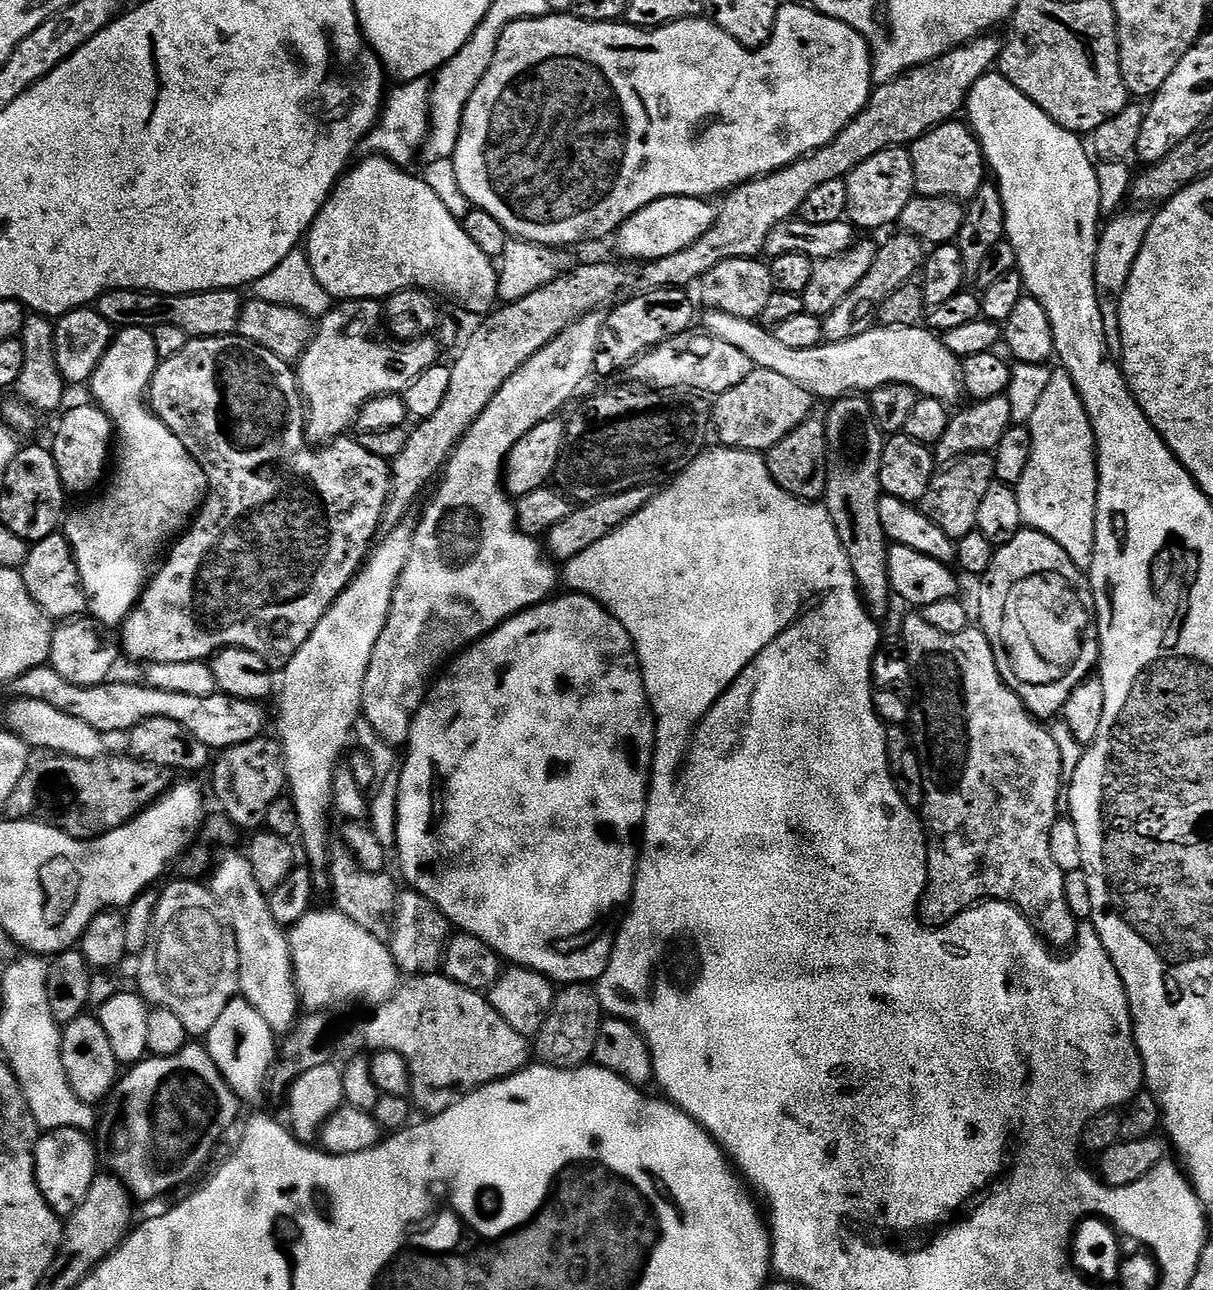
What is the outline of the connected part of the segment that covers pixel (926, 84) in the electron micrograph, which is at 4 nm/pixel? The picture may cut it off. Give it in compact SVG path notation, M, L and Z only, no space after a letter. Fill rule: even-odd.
M985 34L978 39L972 40L969 44L961 44L959 48L951 48L946 54L942 54L938 59L932 60L928 64L919 64L916 68L906 70L898 78L890 82L873 87L872 97L868 99L868 105L853 118L826 146L817 148L808 156L803 156L800 160L788 164L785 168L779 168L776 172L771 172L765 176L760 176L756 180L747 180L744 184L737 184L723 197L724 200L718 204L718 215L716 225L706 234L702 234L696 242L689 248L678 250L676 254L670 254L664 258L658 258L649 263L648 284L654 288L682 288L687 289L688 284L703 281L704 275L718 262L726 262L730 258L756 258L761 255L766 246L766 238L770 238L770 230L778 226L778 222L793 219L799 213L802 202L814 191L814 186L823 186L826 182L844 180L858 167L866 158L878 154L887 148L899 148L911 145L912 141L920 140L927 132L945 124L947 120L953 119L957 115L956 111L963 109L968 102L968 95L978 82L978 78L987 76L993 71L994 65L999 61L1000 49L1002 47L1001 37L996 34Z

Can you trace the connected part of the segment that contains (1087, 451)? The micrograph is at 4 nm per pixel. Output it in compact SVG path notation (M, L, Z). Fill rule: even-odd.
M1053 371L1030 423L1032 453L1026 474L1014 485L1025 525L1047 532L1077 562L1091 561L1096 550L1096 499L1100 471L1096 465L1096 435L1088 410L1070 374Z

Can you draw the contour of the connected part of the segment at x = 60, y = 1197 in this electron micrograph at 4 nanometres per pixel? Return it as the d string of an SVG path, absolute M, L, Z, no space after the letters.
M59 1128L44 1132L36 1142L36 1181L42 1198L53 1208L57 1216L67 1218L86 1198L86 1190L98 1174L98 1148L93 1137L73 1128Z

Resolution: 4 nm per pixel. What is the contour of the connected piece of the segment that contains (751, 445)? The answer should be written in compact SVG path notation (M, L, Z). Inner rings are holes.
M756 368L746 378L746 382L738 382L730 390L726 390L722 395L715 397L714 400L714 432L720 435L719 443L729 448L749 448L751 452L761 454L767 453L768 449L773 448L786 434L794 431L808 415L813 413L812 408L814 397L798 382L791 381L783 374L776 374L772 369Z

